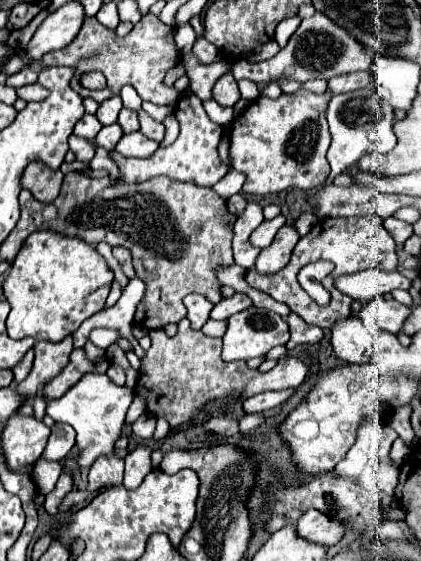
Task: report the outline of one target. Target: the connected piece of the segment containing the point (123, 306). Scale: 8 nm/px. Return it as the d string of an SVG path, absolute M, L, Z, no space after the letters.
M132 278L126 286L126 290L122 292L120 300L116 302L116 306L106 308L98 314L94 314L92 318L88 318L72 336L74 336L74 350L82 348L88 342L88 334L92 328L96 326L106 326L106 328L114 328L120 334L124 334L128 338L128 334L132 332L134 326L134 310L138 306L138 300L142 300L142 296L146 294L146 284L140 278Z

